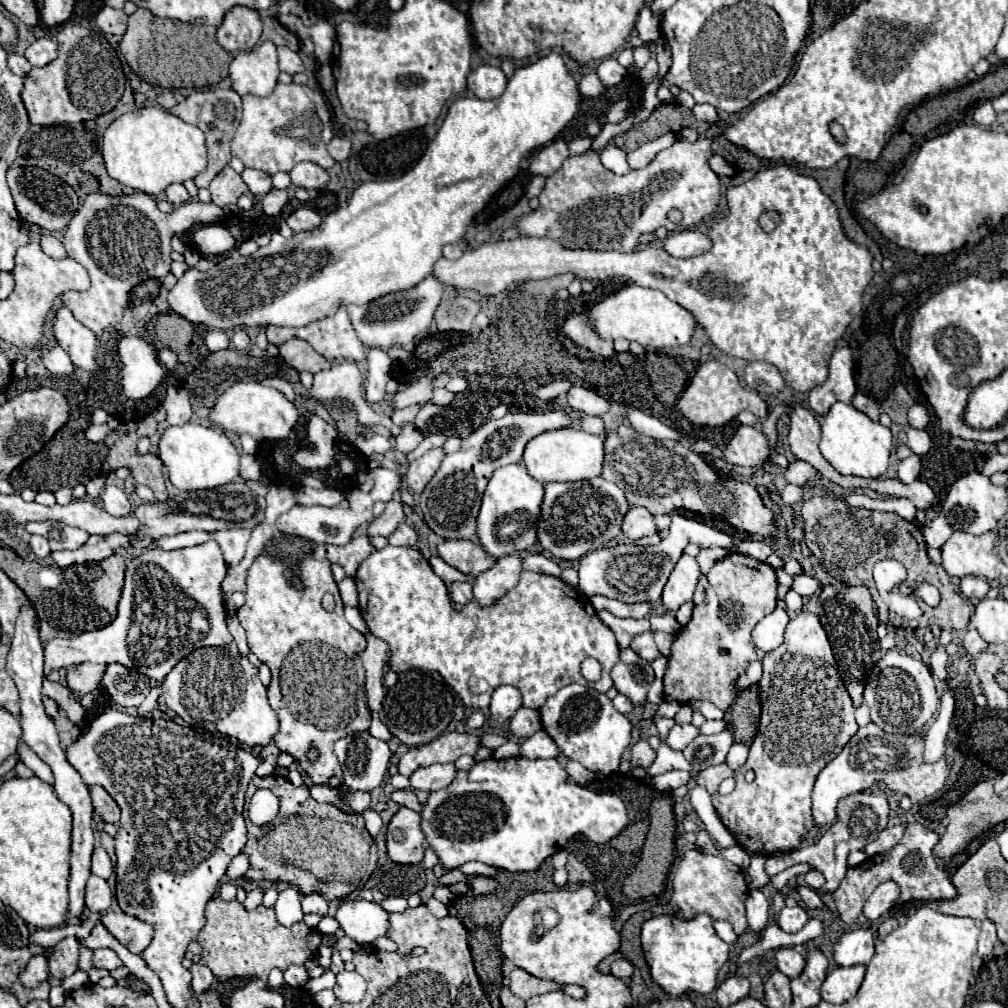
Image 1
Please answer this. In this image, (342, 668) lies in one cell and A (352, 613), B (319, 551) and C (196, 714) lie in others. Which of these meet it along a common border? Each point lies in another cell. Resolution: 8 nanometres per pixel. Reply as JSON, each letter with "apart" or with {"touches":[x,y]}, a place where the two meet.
{"A":{"touches":[349,623]},"B":{"touches":[318,558]},"C":{"touches":[275,711]}}

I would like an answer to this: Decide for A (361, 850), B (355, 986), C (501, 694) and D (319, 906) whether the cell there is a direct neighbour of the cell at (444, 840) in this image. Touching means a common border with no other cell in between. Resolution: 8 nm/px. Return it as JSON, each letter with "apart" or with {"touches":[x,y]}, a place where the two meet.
{"A":"apart","B":"apart","C":"apart","D":"apart"}

